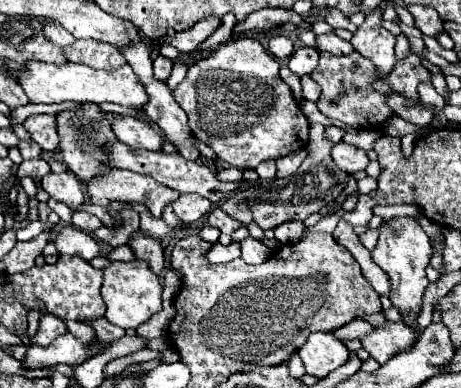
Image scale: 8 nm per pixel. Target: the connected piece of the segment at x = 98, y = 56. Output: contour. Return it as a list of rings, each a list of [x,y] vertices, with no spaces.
[[[75,39],[75,43],[63,49],[63,55],[67,57],[67,61],[105,71],[115,71],[125,65],[125,57],[119,49],[97,39]]]

